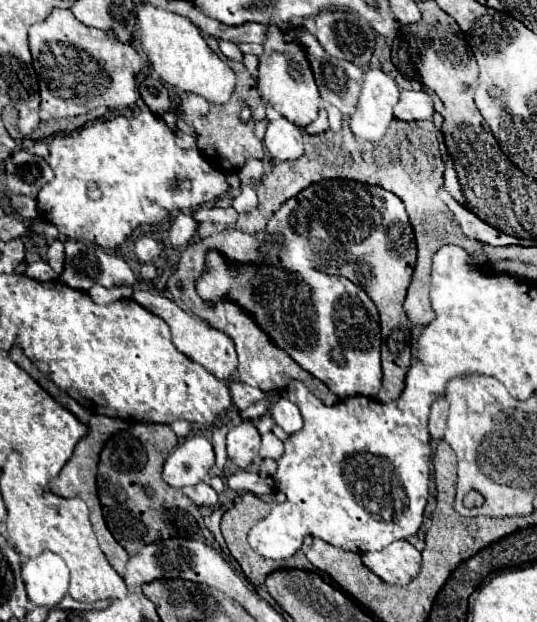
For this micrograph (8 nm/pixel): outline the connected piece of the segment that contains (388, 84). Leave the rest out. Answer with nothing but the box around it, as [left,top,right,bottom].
[323,68,399,142]

